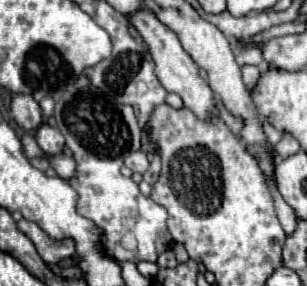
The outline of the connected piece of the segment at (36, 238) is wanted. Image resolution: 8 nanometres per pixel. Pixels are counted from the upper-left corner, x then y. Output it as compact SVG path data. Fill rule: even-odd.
M21 219L21 221L17 221L17 227L33 241L37 253L41 255L41 259L45 263L57 263L61 259L69 259L75 253L75 243L71 239L55 241L45 231L41 231L39 225L33 221Z

